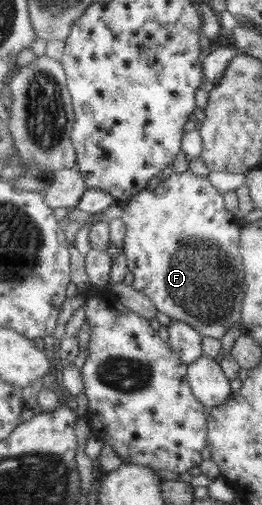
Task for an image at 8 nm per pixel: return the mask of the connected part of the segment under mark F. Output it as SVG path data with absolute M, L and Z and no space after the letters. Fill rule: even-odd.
M189 170L183 173L173 172L170 176L161 179L155 189L146 188L141 190L139 194L132 196L126 203L122 204L122 207L124 212L121 219L127 225L128 233L124 247L120 251L126 256L127 271L134 276L132 287L135 287L141 294L149 297L160 312L163 312L172 320L188 323L191 327L197 329L201 335L220 340L225 337L225 333L229 329L233 329L238 324L242 327L242 306L244 305L246 293L246 273L244 270L244 258L240 252L241 227L237 223L232 223L238 217L235 217L235 214L229 211L225 201L223 201L223 194L211 184L209 177L195 175L193 171Z

